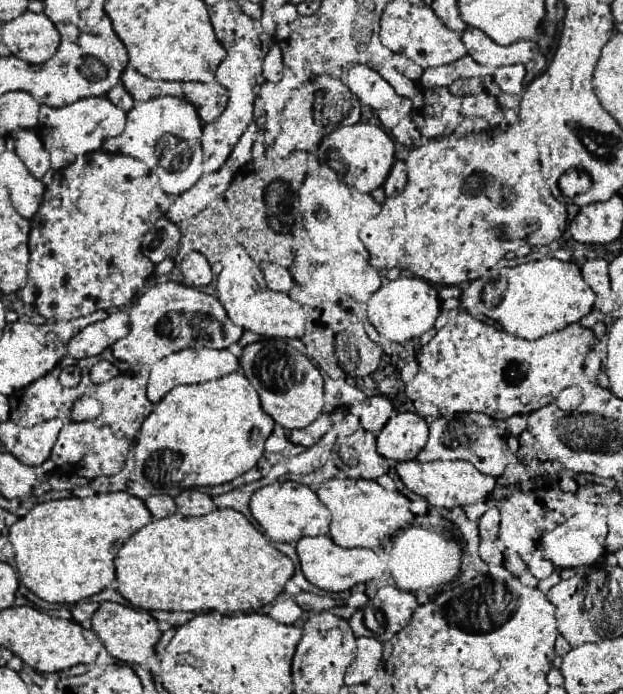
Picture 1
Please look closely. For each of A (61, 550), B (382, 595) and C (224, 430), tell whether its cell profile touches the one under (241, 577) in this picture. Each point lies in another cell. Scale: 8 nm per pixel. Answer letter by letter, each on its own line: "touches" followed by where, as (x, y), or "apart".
A: touches (122, 544)
B: apart
C: apart

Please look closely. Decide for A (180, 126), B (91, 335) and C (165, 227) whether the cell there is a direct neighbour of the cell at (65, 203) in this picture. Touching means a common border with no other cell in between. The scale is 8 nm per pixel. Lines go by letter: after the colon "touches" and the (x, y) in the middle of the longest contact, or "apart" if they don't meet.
A: touches (145, 165)
B: touches (116, 309)
C: touches (143, 234)

